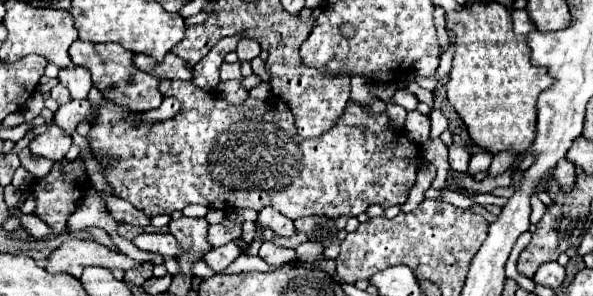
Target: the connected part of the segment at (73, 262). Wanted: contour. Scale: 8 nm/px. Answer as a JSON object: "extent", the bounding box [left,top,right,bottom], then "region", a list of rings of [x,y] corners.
{"extent":[44,240,140,278],"region":[[[68,240],[48,256],[44,268],[52,274],[66,272],[80,278],[86,266],[102,266],[108,270],[114,270],[114,268],[130,270],[130,268],[136,268],[138,264],[140,264],[138,260],[112,252],[106,246],[96,244],[94,240]]]}

